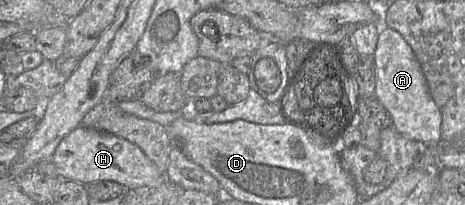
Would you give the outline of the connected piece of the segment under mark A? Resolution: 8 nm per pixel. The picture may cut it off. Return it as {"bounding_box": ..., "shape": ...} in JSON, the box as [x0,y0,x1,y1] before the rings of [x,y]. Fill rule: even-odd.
{"bounding_box":[372,28,442,144],"shape":[[[392,28],[379,34],[372,56],[375,68],[374,96],[390,115],[393,126],[405,137],[420,144],[437,144],[442,140],[442,116],[433,100],[422,67],[411,46]]]}

